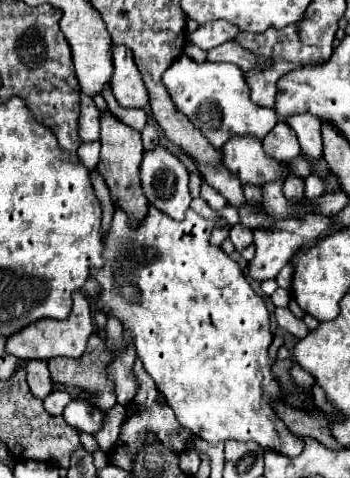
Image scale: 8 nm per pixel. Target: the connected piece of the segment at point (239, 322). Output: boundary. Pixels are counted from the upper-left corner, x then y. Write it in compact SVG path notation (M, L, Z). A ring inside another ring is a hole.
M115 208L115 216L113 216L113 222L111 222L111 230L109 230L109 236L103 240L105 242L105 266L97 272L93 272L93 278L101 284L103 292L101 296L95 300L95 306L99 310L103 310L107 316L115 316L121 324L125 324L125 328L135 334L135 350L137 350L137 356L143 360L143 366L147 370L147 374L155 380L159 392L165 396L167 404L171 406L171 410L175 412L177 416L177 422L185 428L189 428L197 438L201 440L207 440L209 444L217 444L217 442L227 442L227 440L239 440L239 442L255 442L259 444L261 448L269 448L269 450L275 450L275 452L281 452L285 456L299 456L299 452L303 450L305 446L305 438L299 436L299 434L293 434L289 432L289 428L277 418L275 410L273 410L273 404L279 402L283 398L283 392L281 392L281 384L279 380L275 378L273 374L273 364L275 360L269 356L269 346L273 342L273 334L271 334L271 320L269 320L269 310L263 302L263 298L259 294L255 294L255 290L249 286L245 274L241 272L239 264L227 256L221 248L215 248L209 244L209 234L211 234L211 228L213 224L203 220L197 212L193 212L191 208L185 212L185 218L181 222L177 220L169 220L169 216L165 216L163 212L157 212L157 208L149 208L149 214L147 218L137 226L137 228L131 228L125 220L125 214L119 212Z

